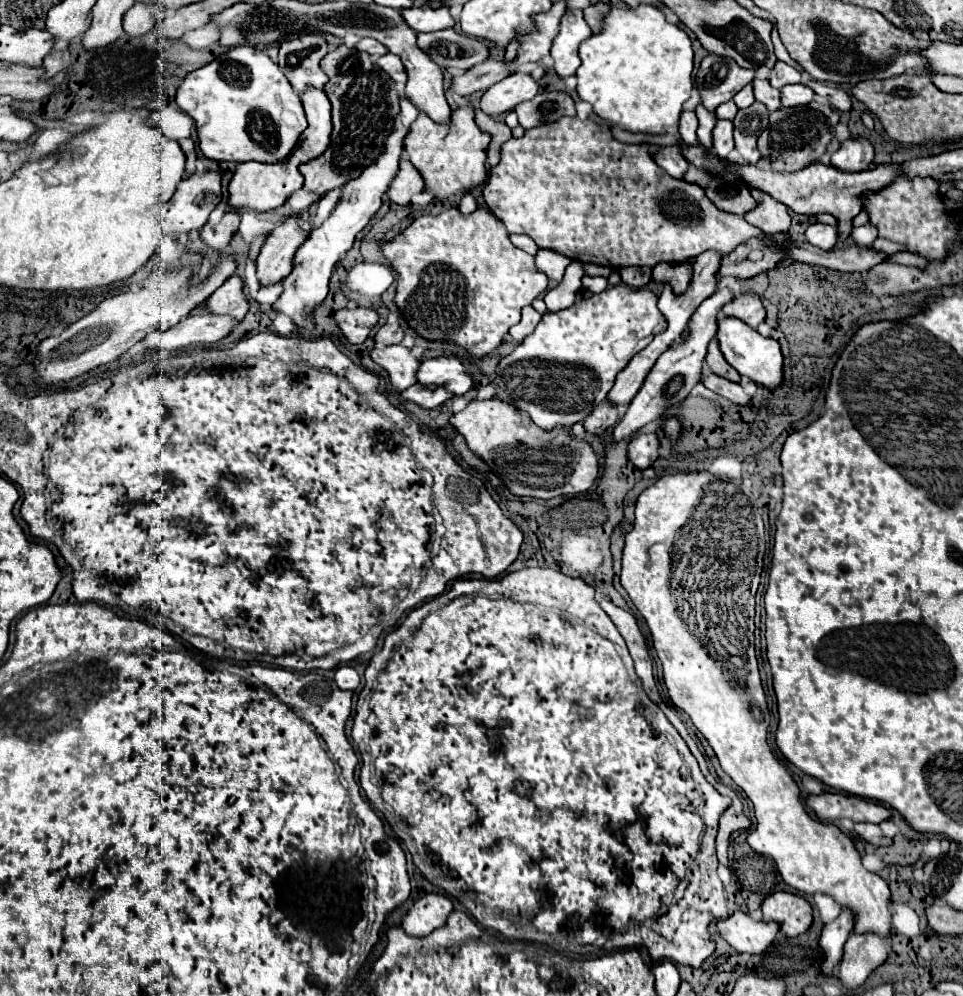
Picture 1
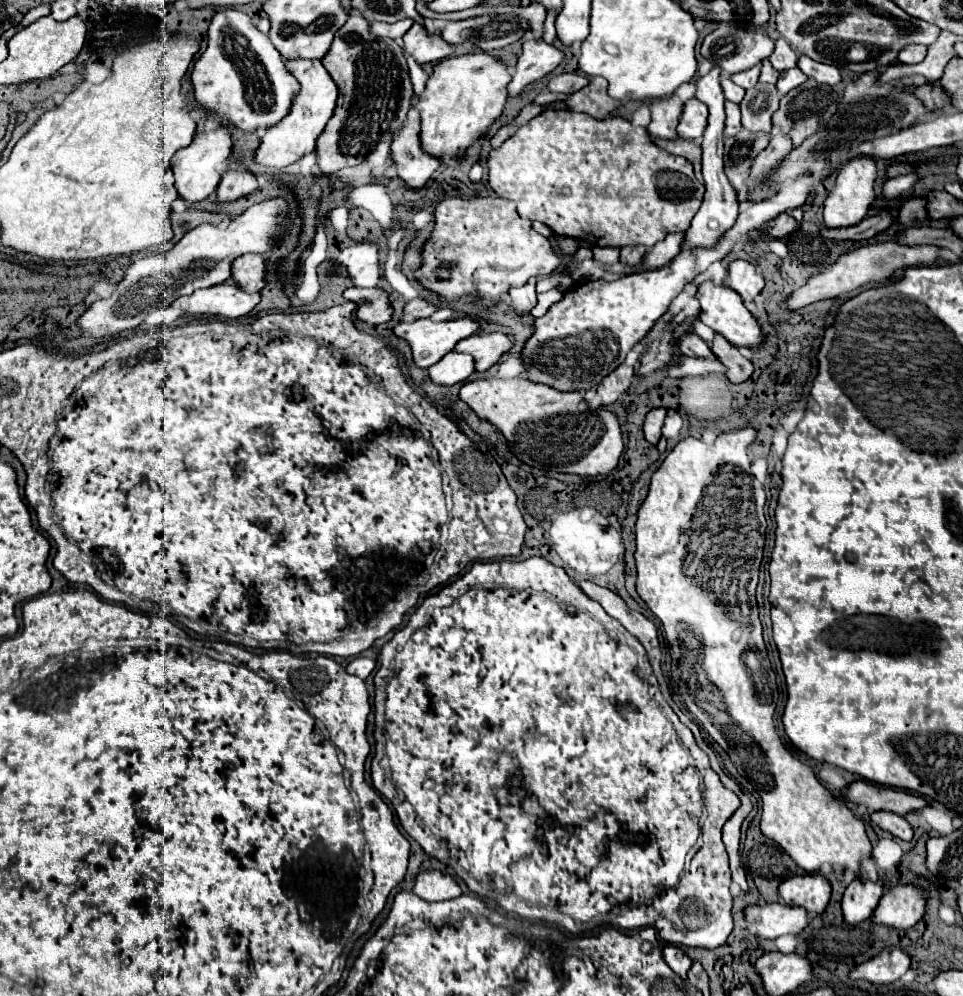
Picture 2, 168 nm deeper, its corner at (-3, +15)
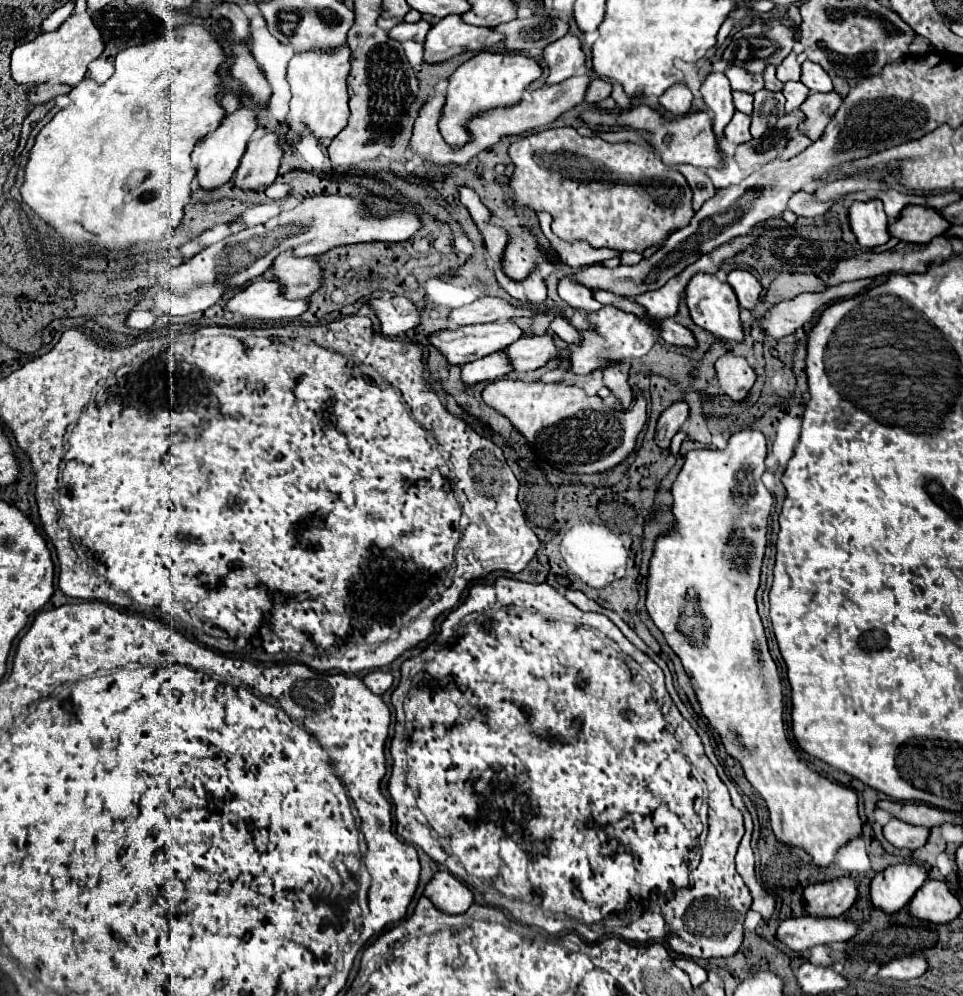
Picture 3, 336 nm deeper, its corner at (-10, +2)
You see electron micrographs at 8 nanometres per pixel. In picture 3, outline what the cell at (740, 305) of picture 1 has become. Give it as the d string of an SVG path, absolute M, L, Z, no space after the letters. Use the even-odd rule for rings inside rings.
M733 269L727 277L727 283L737 293L739 305L745 309L753 309L761 297L761 283L747 269Z

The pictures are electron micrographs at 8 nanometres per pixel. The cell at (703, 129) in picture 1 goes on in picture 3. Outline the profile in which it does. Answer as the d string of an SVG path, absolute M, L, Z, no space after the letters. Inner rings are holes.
M709 73L701 85L701 95L713 113L713 129L717 139L723 139L723 129L735 113L731 85L725 73Z

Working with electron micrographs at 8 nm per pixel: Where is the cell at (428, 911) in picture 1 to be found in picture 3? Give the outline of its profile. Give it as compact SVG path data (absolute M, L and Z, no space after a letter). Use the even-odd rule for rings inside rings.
M439 871L427 883L425 895L445 913L463 913L473 905L473 891L449 871Z

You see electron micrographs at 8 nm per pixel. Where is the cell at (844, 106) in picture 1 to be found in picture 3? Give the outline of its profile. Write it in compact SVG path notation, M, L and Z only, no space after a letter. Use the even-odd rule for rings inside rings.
M805 61L803 63L801 83L807 85L811 91L821 91L821 93L827 93L827 91L833 89L833 83L831 83L829 75L823 71L823 67L819 67L813 61Z

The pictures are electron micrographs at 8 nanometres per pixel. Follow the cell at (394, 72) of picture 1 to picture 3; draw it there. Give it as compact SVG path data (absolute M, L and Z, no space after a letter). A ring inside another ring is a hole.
M447 15L435 23L425 39L425 61L441 63L465 49L483 51L497 43L503 43L503 33L489 27L475 27L461 19L461 15Z

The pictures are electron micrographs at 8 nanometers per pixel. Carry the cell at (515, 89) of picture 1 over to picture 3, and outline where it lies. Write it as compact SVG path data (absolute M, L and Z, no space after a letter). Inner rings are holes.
M565 35L551 43L543 51L543 57L549 65L549 85L573 77L585 65L585 53L581 49L581 41L575 35Z

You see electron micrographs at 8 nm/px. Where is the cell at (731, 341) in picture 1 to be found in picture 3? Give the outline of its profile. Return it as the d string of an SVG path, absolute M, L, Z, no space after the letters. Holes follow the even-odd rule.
M709 273L693 275L685 287L685 301L689 307L691 319L701 329L705 329L725 341L729 341L729 339L741 341L743 339L743 329L741 329L741 319L739 319L739 303L737 303L735 291L727 283L719 281L715 275L709 275Z

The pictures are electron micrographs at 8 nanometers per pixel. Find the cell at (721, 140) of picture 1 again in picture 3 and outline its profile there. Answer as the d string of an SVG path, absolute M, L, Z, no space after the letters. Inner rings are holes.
M735 111L731 123L725 127L725 139L735 143L735 145L741 145L741 143L747 143L751 139L751 133L749 133L749 125L751 125L751 117L745 115L745 113L739 113Z

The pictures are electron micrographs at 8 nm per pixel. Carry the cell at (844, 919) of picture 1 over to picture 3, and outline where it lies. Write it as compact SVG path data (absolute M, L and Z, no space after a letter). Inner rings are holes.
M897 863L881 871L871 883L871 901L885 913L897 913L929 879L929 869L921 863Z

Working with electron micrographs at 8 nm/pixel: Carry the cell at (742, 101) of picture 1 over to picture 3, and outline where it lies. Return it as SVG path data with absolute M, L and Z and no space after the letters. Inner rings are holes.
M731 65L731 67L725 69L725 75L727 75L727 79L731 81L731 87L733 87L733 89L747 91L747 93L755 93L755 91L763 89L763 77L761 77L759 73L749 73L749 71L743 69L743 67Z

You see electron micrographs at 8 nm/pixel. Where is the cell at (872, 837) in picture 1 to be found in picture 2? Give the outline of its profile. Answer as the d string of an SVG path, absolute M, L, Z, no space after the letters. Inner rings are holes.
M870 812L870 820L874 824L878 824L882 830L890 832L892 836L896 836L896 838L912 840L910 824L902 816L898 816L898 814L892 814L892 812Z

